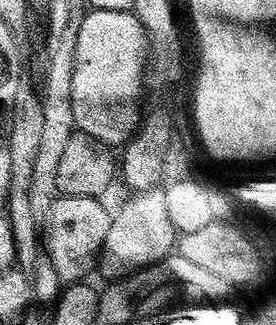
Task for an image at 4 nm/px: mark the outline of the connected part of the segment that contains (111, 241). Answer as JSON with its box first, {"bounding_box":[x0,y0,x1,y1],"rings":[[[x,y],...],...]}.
{"bounding_box":[99,190,179,282],"rings":[[[150,190],[129,199],[133,200],[113,212],[111,230],[107,230],[107,238],[103,238],[99,272],[109,282],[120,282],[143,268],[158,264],[174,251],[179,239],[177,228],[171,222],[171,213],[167,211],[164,191]]]}

